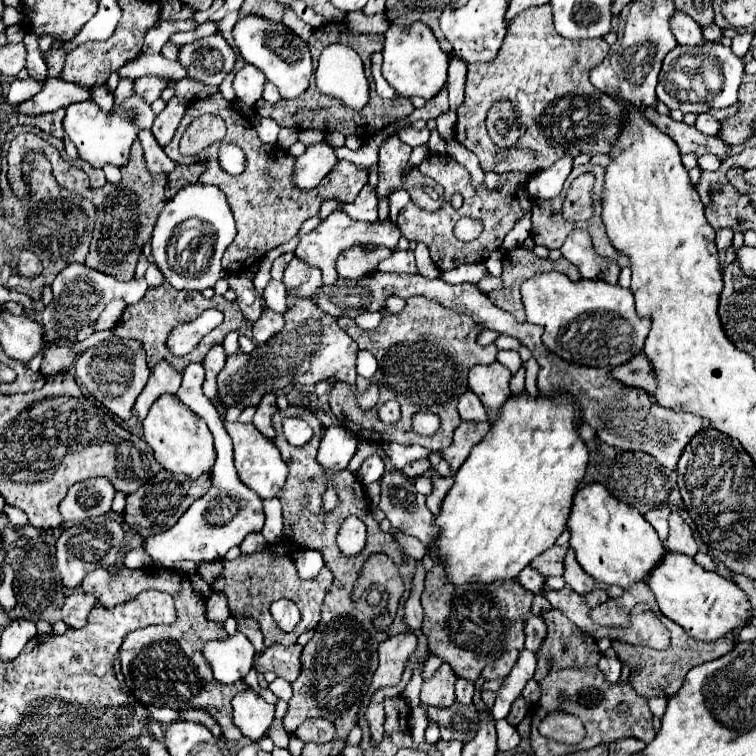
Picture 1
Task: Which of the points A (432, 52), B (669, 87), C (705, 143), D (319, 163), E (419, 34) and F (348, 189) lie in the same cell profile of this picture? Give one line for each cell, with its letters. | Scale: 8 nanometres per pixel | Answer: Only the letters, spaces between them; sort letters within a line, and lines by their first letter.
A E
B
C
D
F

